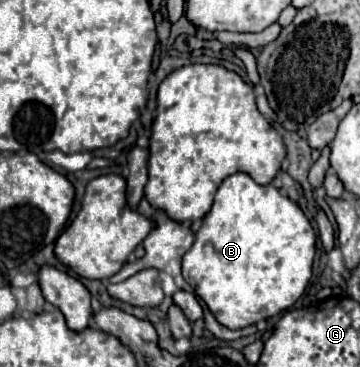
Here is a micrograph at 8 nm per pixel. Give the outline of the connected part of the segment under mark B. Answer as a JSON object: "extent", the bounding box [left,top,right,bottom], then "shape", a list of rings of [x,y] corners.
{"extent":[183,172,315,330],"shape":[[[237,172],[221,182],[215,202],[195,234],[191,250],[183,256],[183,278],[191,284],[195,294],[205,300],[217,322],[231,330],[239,330],[259,320],[277,316],[299,300],[311,278],[315,240],[311,222],[293,200],[281,194],[281,190],[273,184],[261,186],[249,174]]]}

